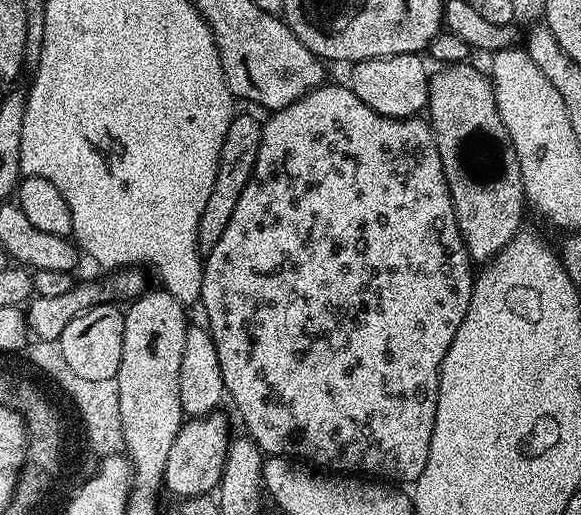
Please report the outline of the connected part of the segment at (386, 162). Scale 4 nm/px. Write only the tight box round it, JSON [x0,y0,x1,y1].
[200,83,475,483]

